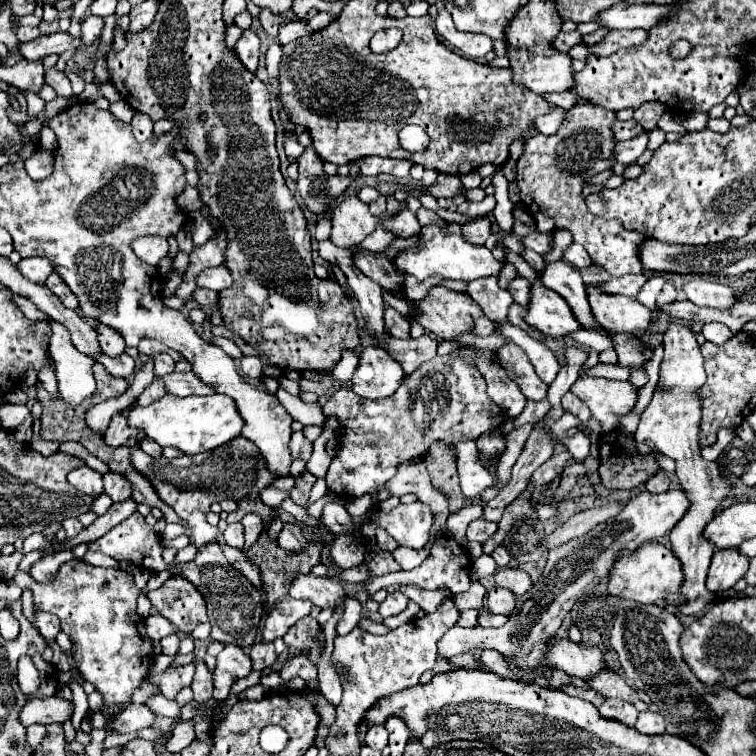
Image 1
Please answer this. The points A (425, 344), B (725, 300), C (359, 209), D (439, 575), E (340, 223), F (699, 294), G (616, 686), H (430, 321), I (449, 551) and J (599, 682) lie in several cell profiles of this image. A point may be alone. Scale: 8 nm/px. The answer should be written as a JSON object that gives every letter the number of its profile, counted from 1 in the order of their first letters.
{"A":1,"B":2,"C":3,"D":4,"E":3,"F":2,"G":5,"H":6,"I":4,"J":5}

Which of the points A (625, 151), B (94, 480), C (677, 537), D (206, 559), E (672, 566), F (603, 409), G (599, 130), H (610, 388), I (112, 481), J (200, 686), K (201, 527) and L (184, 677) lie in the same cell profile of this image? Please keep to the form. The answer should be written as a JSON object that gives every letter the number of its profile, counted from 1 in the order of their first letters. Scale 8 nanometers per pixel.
{"A":1,"B":2,"C":3,"D":4,"E":5,"F":6,"G":7,"H":6,"I":8,"J":9,"K":10,"L":11}

